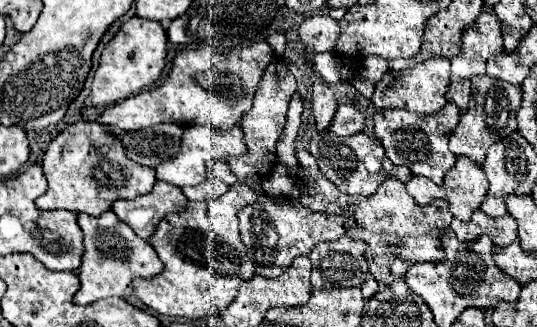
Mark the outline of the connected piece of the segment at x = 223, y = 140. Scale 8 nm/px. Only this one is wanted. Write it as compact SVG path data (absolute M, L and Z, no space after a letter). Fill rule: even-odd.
M188 126L188 128L184 128L184 136L182 136L178 154L156 166L156 178L164 180L168 184L180 186L180 188L196 186L210 176L210 166L216 160L226 162L228 158L236 158L242 154L246 154L246 142L244 142L244 132L240 126L236 126L232 130L224 130L224 132L216 132L214 128L204 128L204 126Z

